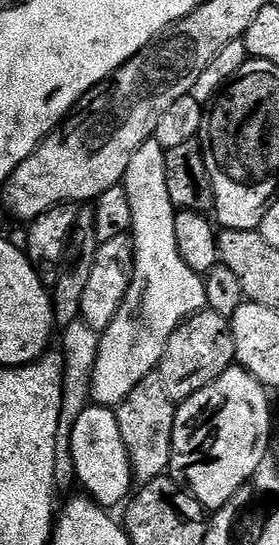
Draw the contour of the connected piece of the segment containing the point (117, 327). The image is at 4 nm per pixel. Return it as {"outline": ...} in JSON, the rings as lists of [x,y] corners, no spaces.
{"outline":[[[152,138],[143,143],[141,150],[137,150],[137,154],[133,154],[133,158],[129,161],[129,170],[125,170],[125,178],[123,179],[122,186],[129,194],[129,206],[133,210],[133,226],[131,227],[129,235],[135,247],[135,269],[131,275],[129,290],[125,294],[125,302],[121,302],[121,310],[117,310],[117,318],[113,318],[111,325],[109,325],[99,337],[99,349],[96,352],[95,365],[92,368],[90,387],[90,395],[93,397],[94,403],[99,406],[117,406],[129,393],[131,393],[133,386],[137,386],[137,382],[141,382],[146,376],[152,375],[159,367],[159,360],[163,357],[163,351],[167,345],[167,340],[173,334],[173,330],[177,330],[177,326],[182,324],[188,316],[194,316],[195,313],[202,312],[207,308],[204,277],[200,275],[200,273],[194,272],[189,266],[185,266],[185,258],[181,258],[181,254],[177,250],[177,233],[173,230],[173,222],[175,221],[177,209],[174,202],[169,198],[169,182],[165,182],[166,157],[167,154],[165,149]]]}

